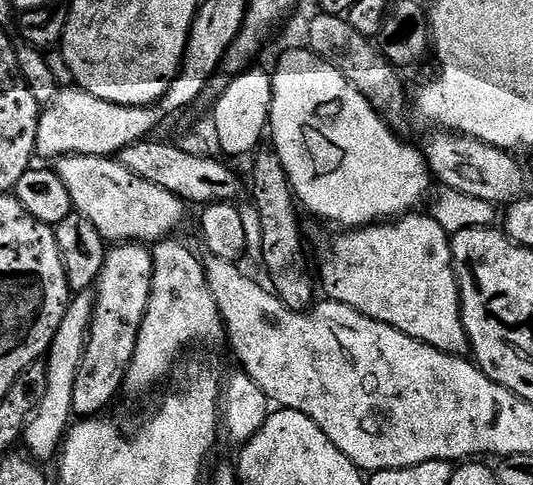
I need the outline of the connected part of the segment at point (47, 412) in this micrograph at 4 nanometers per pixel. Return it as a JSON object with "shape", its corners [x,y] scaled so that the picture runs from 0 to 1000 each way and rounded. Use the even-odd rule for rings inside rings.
{"shape":[[[169,602],[144,604],[124,629],[124,645],[109,674],[109,687],[94,709],[94,722],[83,736],[90,796],[83,821],[75,821],[75,837],[53,870],[45,901],[47,930],[66,951],[99,951],[111,938],[116,909],[135,874],[139,839],[135,837],[135,802],[143,798],[143,771],[150,771],[150,746],[158,738],[161,699],[169,687],[169,666],[176,645],[176,614]]]}

